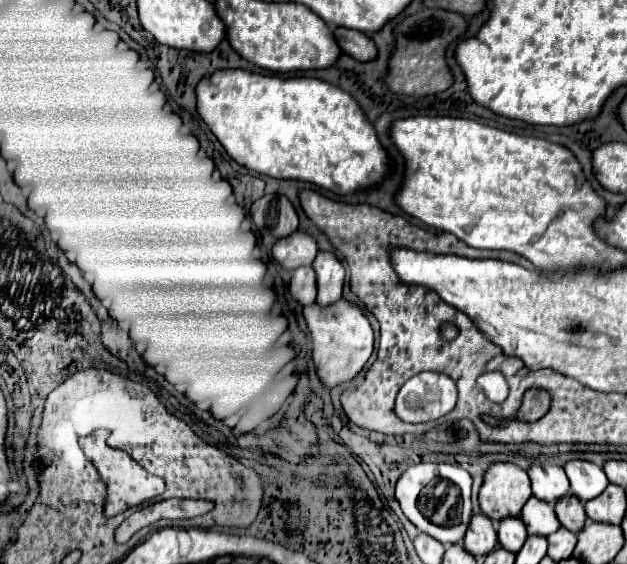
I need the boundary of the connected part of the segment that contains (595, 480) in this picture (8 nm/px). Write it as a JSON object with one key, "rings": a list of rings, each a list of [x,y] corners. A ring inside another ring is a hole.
{"rings":[[[572,460],[564,466],[564,470],[570,478],[572,496],[580,498],[582,504],[600,496],[604,492],[604,488],[610,484],[604,470],[586,460]]]}

